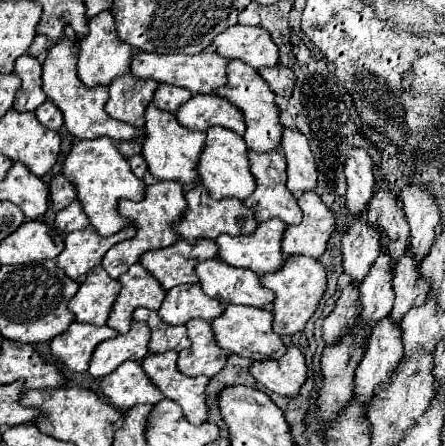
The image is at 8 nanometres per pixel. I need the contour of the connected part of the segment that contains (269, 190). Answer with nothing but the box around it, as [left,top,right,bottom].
[244,151,302,225]

